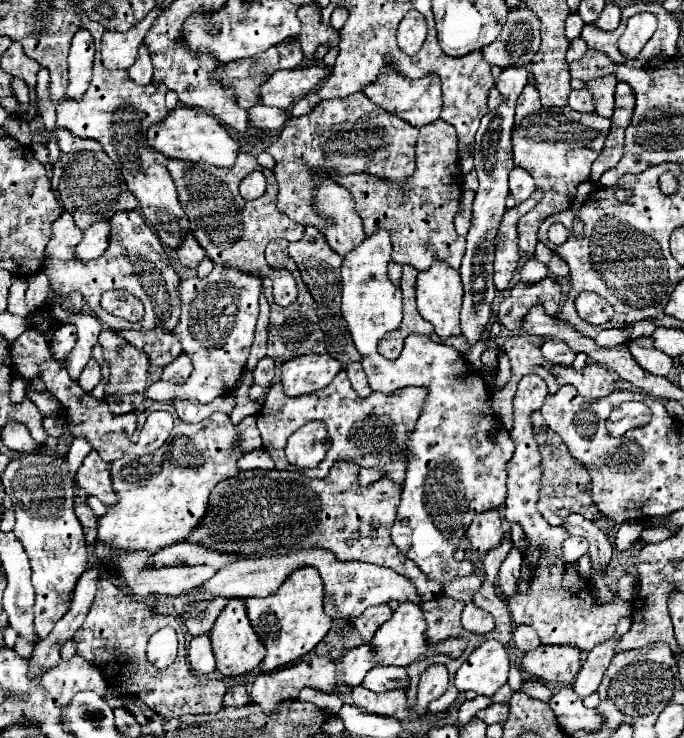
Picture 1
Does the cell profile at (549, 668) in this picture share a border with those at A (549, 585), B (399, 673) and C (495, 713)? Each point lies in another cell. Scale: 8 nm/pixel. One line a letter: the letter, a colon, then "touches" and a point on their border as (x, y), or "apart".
A: touches (563, 644)
B: apart
C: apart

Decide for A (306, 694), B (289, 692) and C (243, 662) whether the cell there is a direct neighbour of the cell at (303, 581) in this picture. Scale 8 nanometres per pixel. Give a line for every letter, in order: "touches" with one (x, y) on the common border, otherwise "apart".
A: apart
B: touches (285, 665)
C: touches (255, 632)

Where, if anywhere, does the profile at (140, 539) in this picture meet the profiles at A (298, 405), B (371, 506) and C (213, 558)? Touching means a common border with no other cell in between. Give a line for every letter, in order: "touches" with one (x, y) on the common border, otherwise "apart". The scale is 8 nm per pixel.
A: touches (259, 431)
B: touches (208, 500)
C: touches (167, 545)

